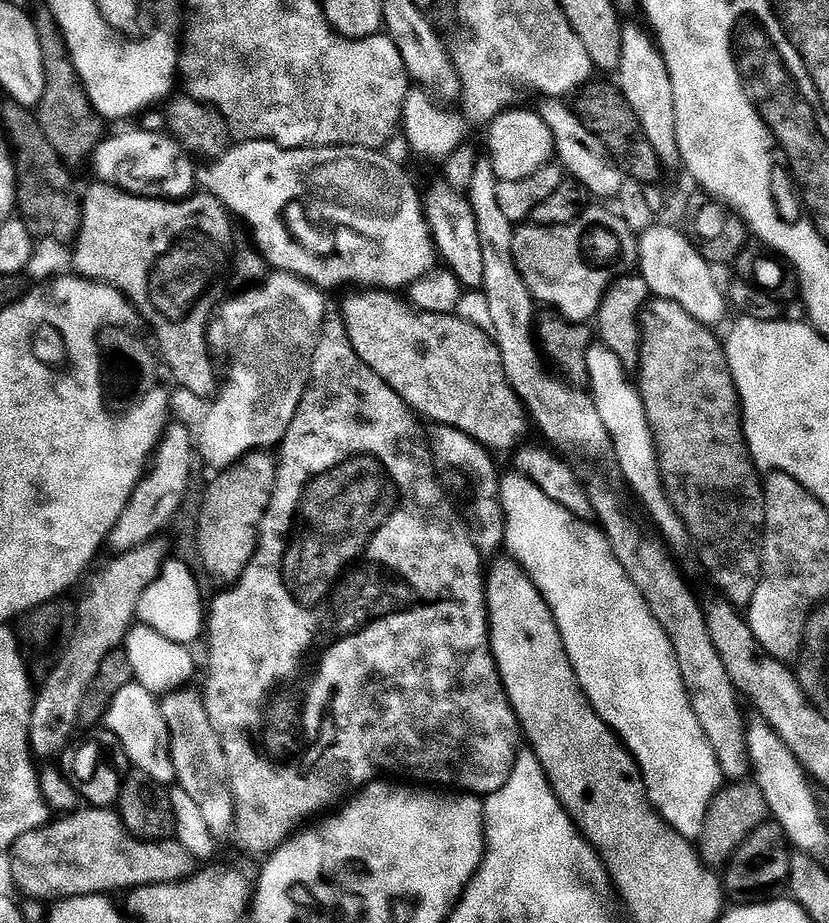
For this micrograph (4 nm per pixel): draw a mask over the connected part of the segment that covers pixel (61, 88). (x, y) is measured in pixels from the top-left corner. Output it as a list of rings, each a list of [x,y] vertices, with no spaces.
[[[47,6],[34,8],[31,9],[30,15],[37,28],[38,43],[42,52],[42,69],[45,75],[41,100],[34,107],[36,121],[46,142],[54,146],[54,150],[65,165],[80,164],[83,160],[85,163],[105,135],[106,124],[94,110],[84,89],[84,83],[78,78],[78,70],[74,70],[74,62],[62,38],[62,30],[53,18],[51,10]]]

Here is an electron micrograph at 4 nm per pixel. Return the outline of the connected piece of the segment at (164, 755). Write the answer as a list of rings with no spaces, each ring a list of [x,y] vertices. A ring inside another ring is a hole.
[[[136,681],[126,683],[114,695],[102,722],[107,726],[106,730],[116,737],[127,761],[135,769],[142,771],[163,786],[175,781],[176,770],[170,753],[169,728],[155,693],[146,690]]]

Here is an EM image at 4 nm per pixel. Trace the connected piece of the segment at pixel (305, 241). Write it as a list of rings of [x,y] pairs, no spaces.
[[[240,140],[229,145],[209,162],[201,163],[196,170],[196,182],[203,191],[220,201],[231,215],[235,217],[237,215],[248,224],[246,226],[253,243],[263,254],[264,260],[271,269],[294,273],[321,290],[329,290],[328,288],[344,284],[362,288],[377,287],[385,290],[398,290],[435,267],[436,251],[424,215],[421,193],[419,190],[417,192],[409,174],[381,149],[342,146],[341,144],[338,146],[287,147],[285,144],[276,144],[273,140]]]

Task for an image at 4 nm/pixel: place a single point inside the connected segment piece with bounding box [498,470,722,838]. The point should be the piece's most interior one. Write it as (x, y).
(623, 661)

